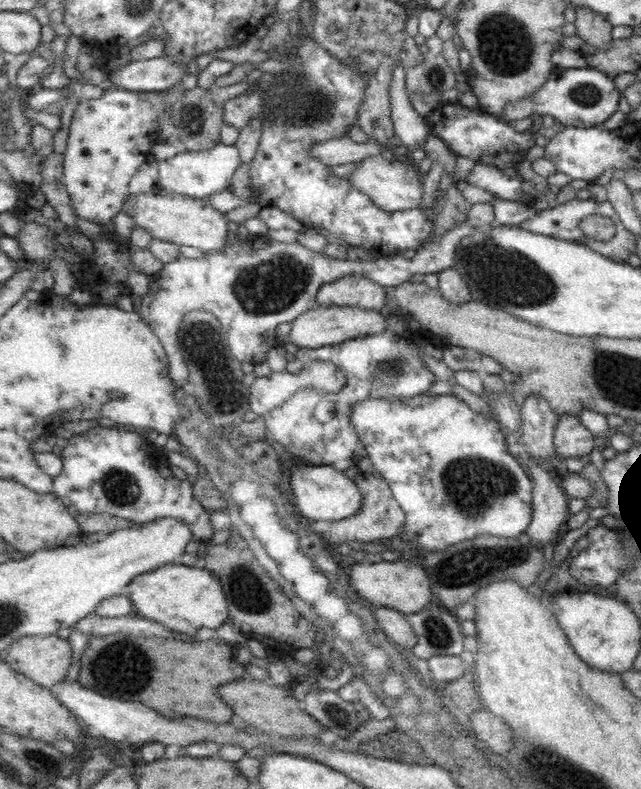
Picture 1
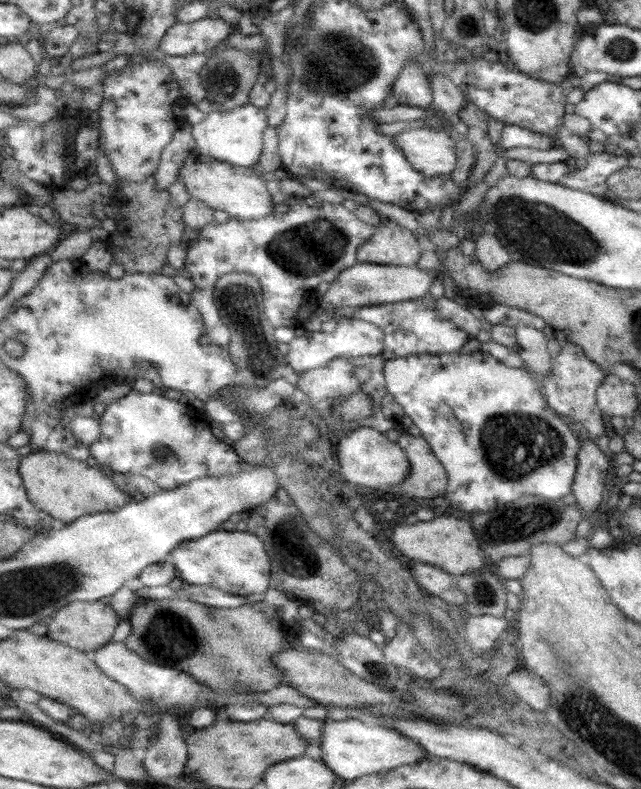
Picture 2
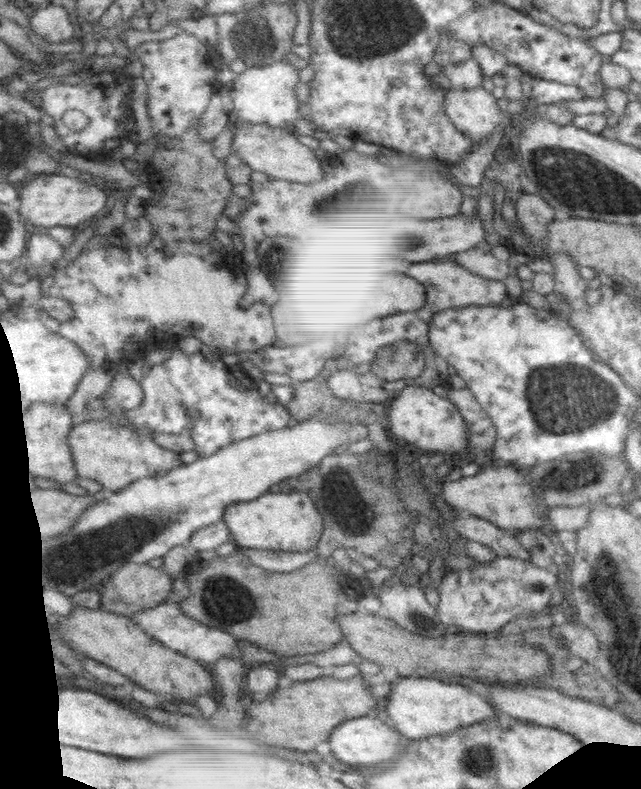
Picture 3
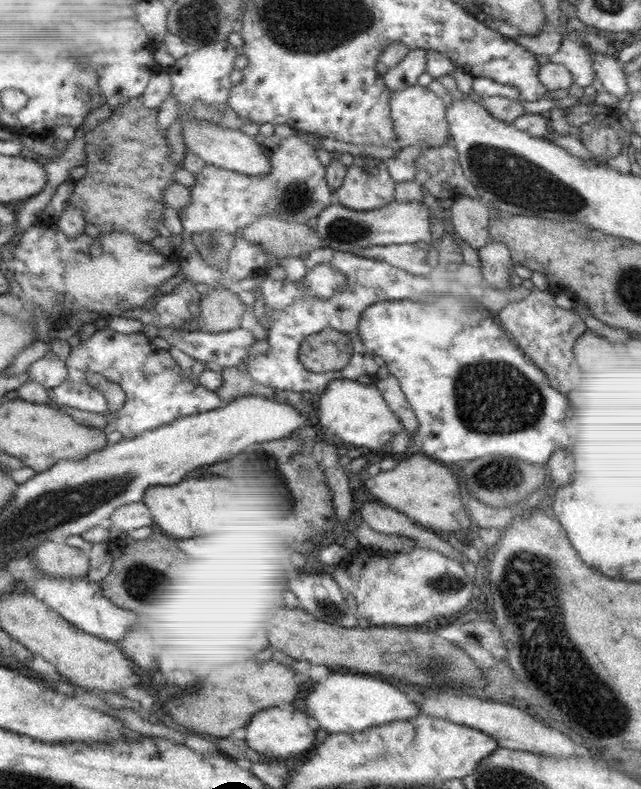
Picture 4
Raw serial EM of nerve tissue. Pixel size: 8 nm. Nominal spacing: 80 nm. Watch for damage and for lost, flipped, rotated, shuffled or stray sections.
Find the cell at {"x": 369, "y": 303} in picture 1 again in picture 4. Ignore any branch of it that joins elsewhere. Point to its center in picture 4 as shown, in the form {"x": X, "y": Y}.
{"x": 366, "y": 185}

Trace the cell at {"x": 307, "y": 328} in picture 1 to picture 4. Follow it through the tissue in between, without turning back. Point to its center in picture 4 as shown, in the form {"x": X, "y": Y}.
{"x": 341, "y": 228}

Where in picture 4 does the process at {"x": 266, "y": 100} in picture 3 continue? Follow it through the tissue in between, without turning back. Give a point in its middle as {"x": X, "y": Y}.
{"x": 205, "y": 76}

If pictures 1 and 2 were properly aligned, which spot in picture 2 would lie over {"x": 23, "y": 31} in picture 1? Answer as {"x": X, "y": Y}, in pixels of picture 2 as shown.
{"x": 53, "y": 0}

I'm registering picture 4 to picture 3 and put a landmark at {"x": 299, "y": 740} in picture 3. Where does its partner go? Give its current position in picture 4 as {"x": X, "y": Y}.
{"x": 209, "y": 726}

